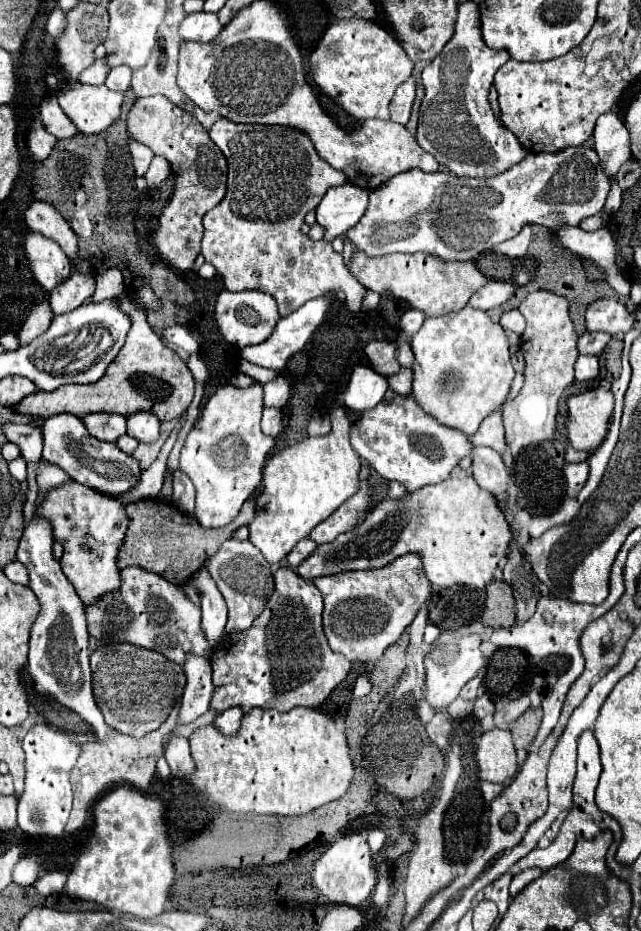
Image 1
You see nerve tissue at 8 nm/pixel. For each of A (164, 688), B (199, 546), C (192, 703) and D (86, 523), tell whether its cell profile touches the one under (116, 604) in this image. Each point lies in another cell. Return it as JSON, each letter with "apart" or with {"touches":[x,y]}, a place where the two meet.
{"A":{"touches":[144,647]},"B":{"touches":[153,572]},"C":{"touches":[192,653]},"D":{"touches":[108,593]}}

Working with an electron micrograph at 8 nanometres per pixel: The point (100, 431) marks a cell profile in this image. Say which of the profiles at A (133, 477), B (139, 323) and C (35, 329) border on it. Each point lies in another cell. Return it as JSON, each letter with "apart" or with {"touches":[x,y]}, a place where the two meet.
{"A":{"touches":[92,436]},"B":{"touches":[105,412]},"C":"apart"}

